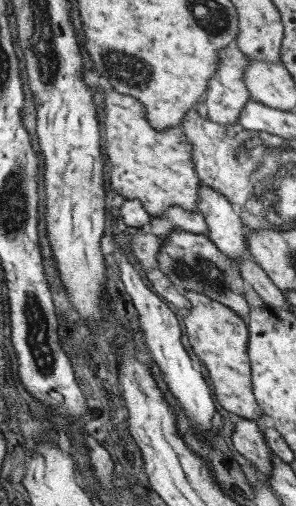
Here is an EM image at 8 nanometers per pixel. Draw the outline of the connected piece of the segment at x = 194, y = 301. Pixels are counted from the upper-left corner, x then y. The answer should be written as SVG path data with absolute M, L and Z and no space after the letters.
M182 291L183 297L190 303L188 313L183 317L183 333L191 353L207 369L207 379L213 387L213 395L223 412L255 421L263 415L251 390L250 367L246 354L248 333L246 324L231 309L205 297L202 293Z

